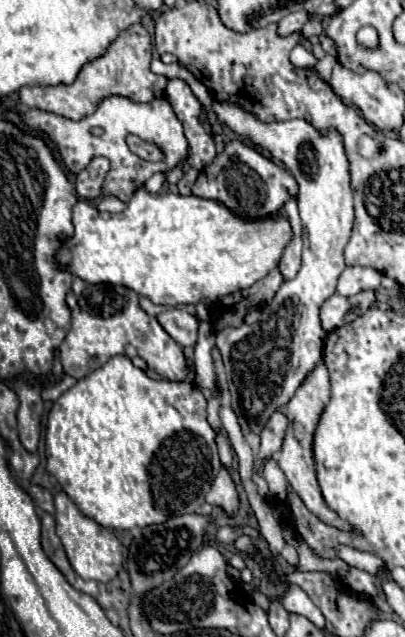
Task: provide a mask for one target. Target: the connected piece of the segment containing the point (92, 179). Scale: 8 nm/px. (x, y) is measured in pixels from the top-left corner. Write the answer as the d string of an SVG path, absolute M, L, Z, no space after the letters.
M94 158L88 168L84 168L76 178L76 192L80 198L96 200L102 194L102 182L110 170L110 162L106 158Z

